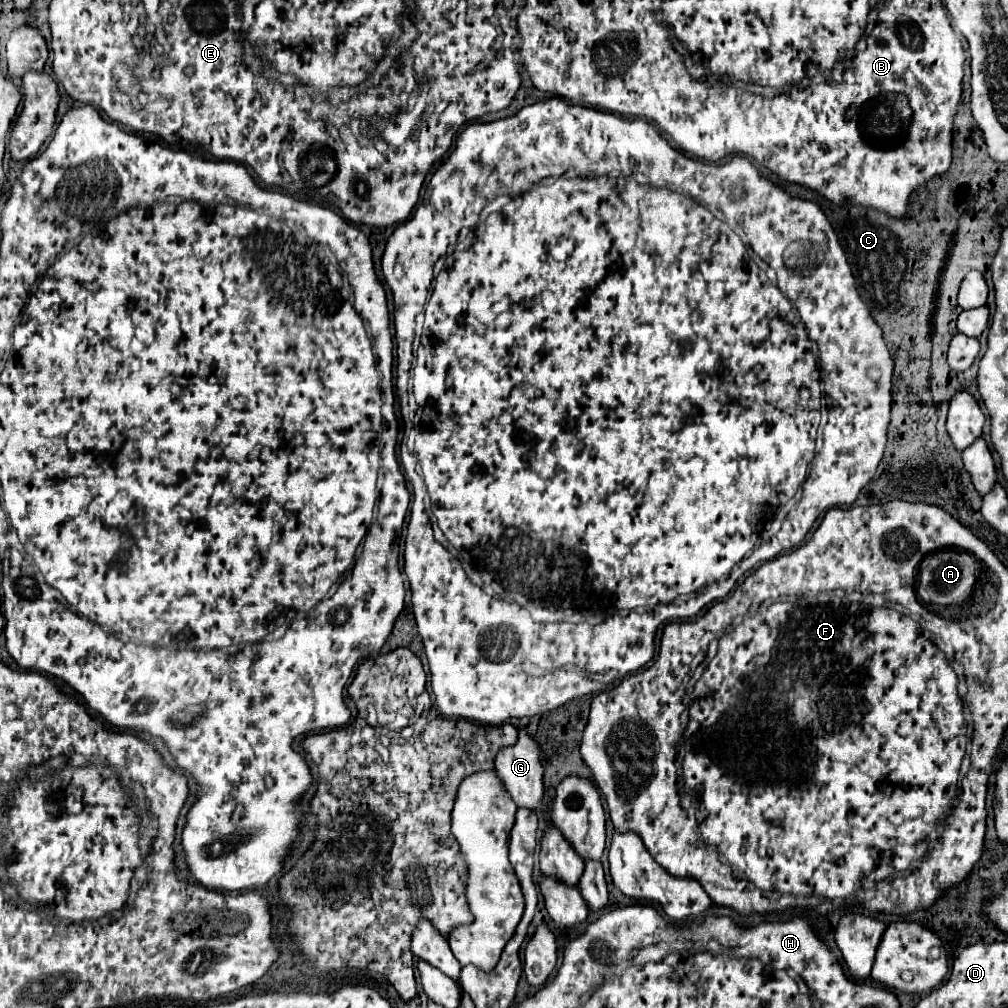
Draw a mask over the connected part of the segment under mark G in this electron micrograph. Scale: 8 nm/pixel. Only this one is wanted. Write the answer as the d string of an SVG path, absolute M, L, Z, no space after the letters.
M520 729L518 741L512 747L504 747L504 749L498 751L498 755L496 755L496 773L504 781L508 793L512 795L512 799L518 807L536 809L536 805L542 801L542 795L544 795L544 785L542 785L544 767L542 767L540 743L530 733L526 733L524 729Z

